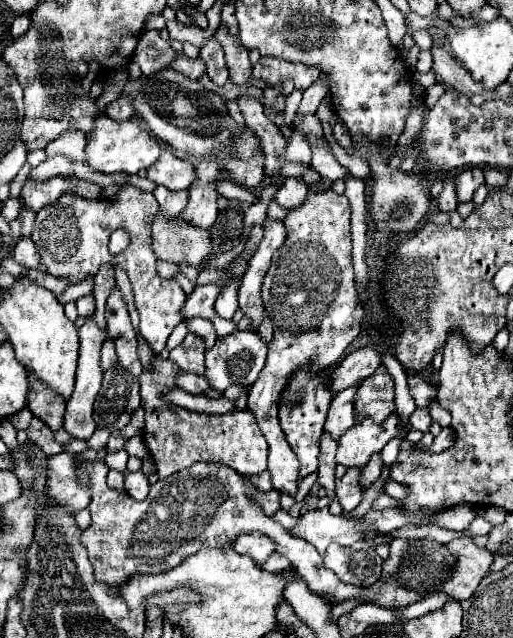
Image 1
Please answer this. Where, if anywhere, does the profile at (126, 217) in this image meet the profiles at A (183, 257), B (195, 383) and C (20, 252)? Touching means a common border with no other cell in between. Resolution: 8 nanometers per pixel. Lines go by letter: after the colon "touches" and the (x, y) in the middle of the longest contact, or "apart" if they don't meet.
A: touches (151, 237)
B: apart
C: touches (36, 248)

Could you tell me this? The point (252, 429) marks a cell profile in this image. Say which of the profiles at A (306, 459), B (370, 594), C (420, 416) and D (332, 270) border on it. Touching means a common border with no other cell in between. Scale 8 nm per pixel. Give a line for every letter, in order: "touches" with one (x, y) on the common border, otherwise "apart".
A: apart
B: touches (207, 462)
C: apart
D: touches (262, 433)

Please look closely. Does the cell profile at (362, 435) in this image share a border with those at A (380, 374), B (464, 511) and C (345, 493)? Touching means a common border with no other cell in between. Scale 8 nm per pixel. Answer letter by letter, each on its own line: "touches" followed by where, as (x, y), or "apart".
A: touches (374, 420)
B: apart
C: touches (353, 467)

